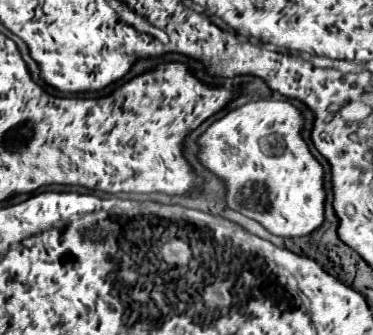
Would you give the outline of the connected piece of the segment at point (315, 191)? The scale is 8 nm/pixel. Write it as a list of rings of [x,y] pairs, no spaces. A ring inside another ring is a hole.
[[[258,100],[248,102],[224,118],[216,120],[198,140],[202,164],[220,176],[228,184],[228,206],[240,214],[260,222],[268,232],[276,236],[306,236],[324,222],[324,166],[310,152],[310,146],[302,138],[304,116],[296,106],[286,100]]]

